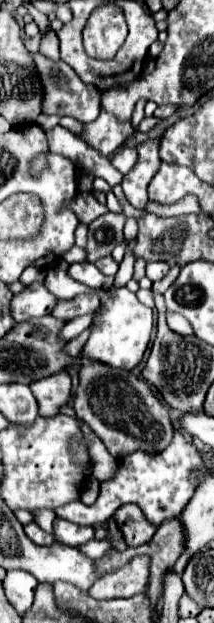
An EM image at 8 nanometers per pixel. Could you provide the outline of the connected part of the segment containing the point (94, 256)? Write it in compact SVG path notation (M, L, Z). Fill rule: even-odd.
M107 212L89 224L89 242L87 242L87 260L97 262L113 252L115 246L125 242L123 236L125 218L121 214Z

